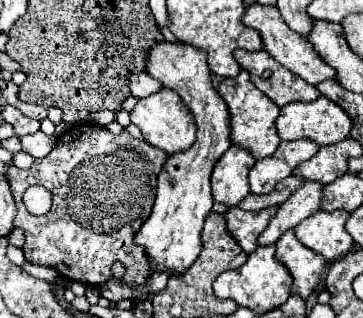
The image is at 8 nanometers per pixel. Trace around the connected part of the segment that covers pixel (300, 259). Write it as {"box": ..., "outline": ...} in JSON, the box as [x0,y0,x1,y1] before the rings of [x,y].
{"box":[274,230,326,298],"outline":[[[294,230],[282,234],[282,238],[276,244],[274,256],[286,266],[286,270],[294,280],[292,294],[300,294],[302,298],[308,298],[320,280],[326,260],[320,254],[314,254],[302,242],[298,242]]]}

